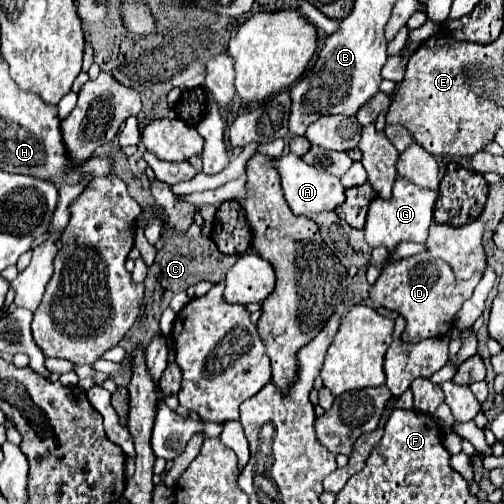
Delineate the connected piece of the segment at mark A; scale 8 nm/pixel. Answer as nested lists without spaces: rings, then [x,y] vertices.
[[[286,153],[282,157],[276,159],[276,169],[280,173],[280,183],[282,183],[282,191],[284,191],[284,199],[288,203],[288,207],[294,211],[294,215],[312,215],[312,213],[320,213],[320,211],[334,211],[340,203],[344,203],[344,187],[340,183],[338,177],[320,171],[312,165],[306,165],[298,155],[294,153]]]

